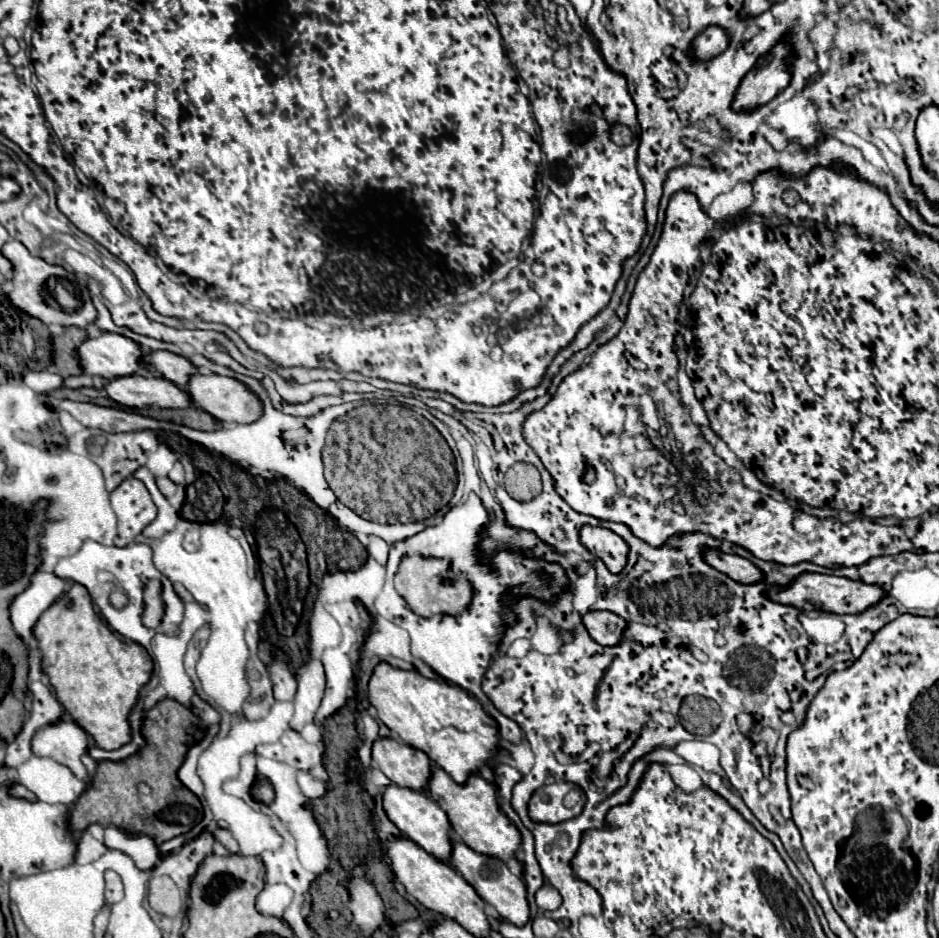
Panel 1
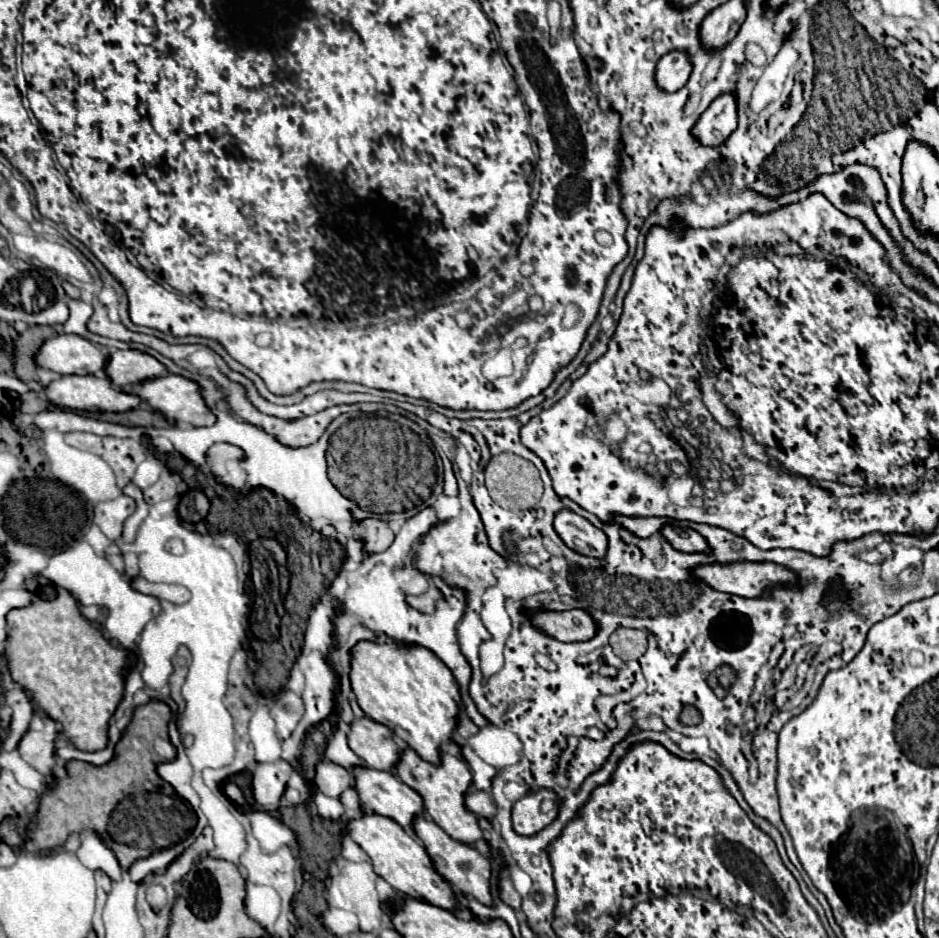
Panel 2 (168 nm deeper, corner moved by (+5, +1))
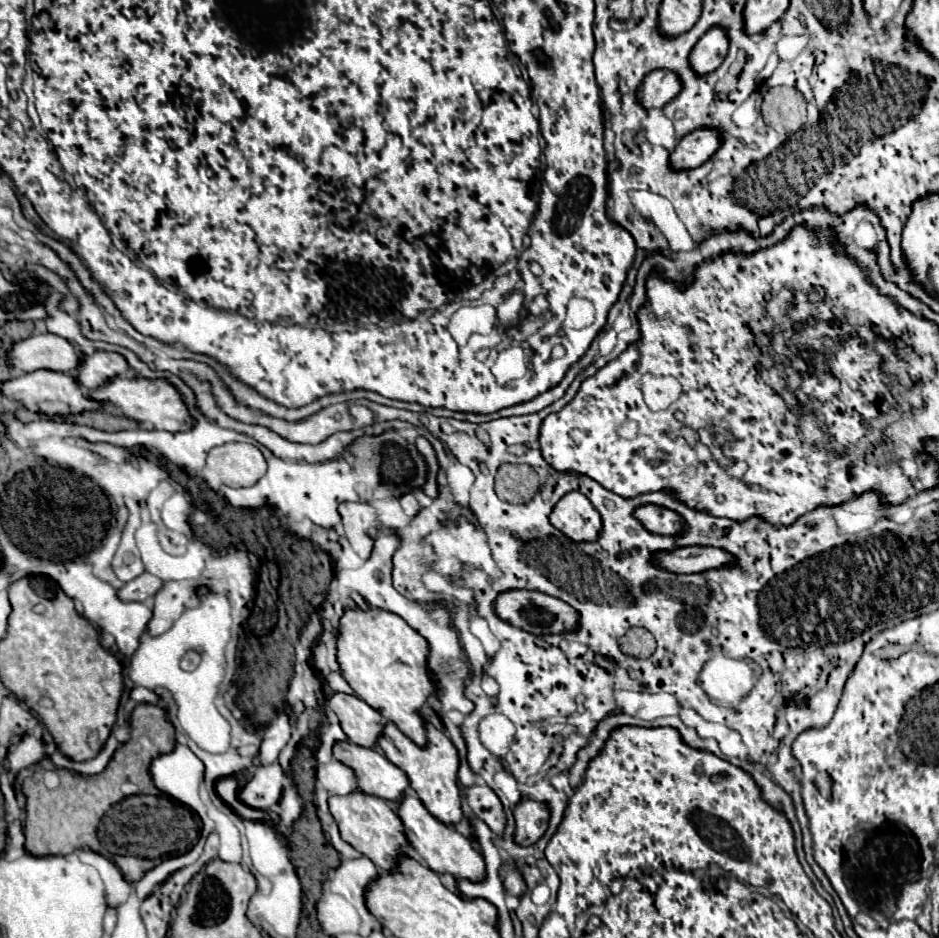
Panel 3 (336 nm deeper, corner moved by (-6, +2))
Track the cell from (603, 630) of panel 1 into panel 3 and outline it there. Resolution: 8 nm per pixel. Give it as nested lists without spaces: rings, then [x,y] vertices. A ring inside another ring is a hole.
[[[509,590],[505,594],[501,594],[495,602],[495,612],[507,620],[509,624],[527,630],[535,636],[543,636],[543,634],[563,634],[563,632],[573,632],[579,626],[579,614],[577,610],[573,610],[567,602],[557,600],[553,596],[547,596],[543,592],[531,592],[531,590]]]

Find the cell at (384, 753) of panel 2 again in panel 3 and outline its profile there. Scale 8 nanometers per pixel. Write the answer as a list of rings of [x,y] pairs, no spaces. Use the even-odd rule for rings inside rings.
[[[333,694],[327,698],[327,708],[339,716],[341,728],[347,738],[363,748],[375,748],[377,738],[383,734],[383,716],[357,696]]]

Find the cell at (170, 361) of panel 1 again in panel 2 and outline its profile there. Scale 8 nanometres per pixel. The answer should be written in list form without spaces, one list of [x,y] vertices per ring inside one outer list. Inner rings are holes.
[[[116,349],[110,351],[110,357],[104,365],[104,373],[110,379],[110,385],[114,389],[120,389],[130,387],[130,383],[138,383],[138,379],[154,379],[154,375],[166,373],[166,369],[148,353]]]

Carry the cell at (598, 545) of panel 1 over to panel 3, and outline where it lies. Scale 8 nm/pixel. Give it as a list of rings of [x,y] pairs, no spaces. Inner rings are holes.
[[[579,492],[565,494],[549,516],[551,524],[573,542],[593,542],[601,534],[601,516]]]

